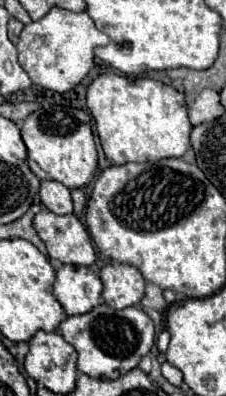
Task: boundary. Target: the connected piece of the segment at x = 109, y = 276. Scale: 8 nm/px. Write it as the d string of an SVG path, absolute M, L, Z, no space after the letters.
M107 264L101 268L103 300L115 310L137 306L145 294L145 280L135 266Z

